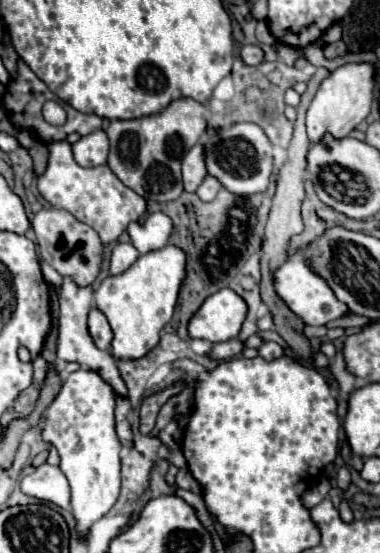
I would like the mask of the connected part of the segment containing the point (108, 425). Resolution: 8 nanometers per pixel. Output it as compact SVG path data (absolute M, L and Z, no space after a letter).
M80 368L68 374L58 396L52 400L52 404L42 414L42 440L52 444L60 454L60 470L70 482L72 512L78 522L78 530L82 534L88 534L90 526L114 506L118 492L120 492L120 456L118 456L120 440L114 428L114 406L116 406L116 394L112 386L106 380L102 380L100 374L88 368Z

